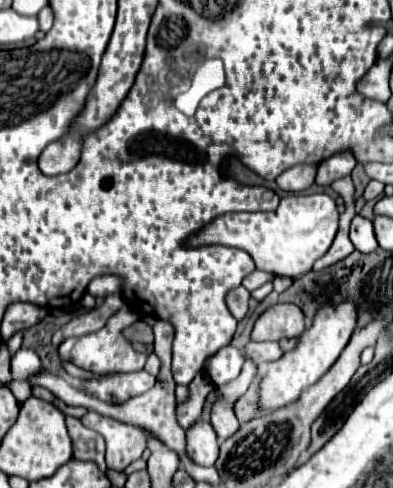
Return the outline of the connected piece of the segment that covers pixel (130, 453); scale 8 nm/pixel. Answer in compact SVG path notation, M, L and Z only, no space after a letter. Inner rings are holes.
M90 410L81 421L84 426L94 429L104 437L108 469L116 469L116 471L126 469L132 461L140 459L144 449L148 447L146 433L134 425L120 423L116 419Z

